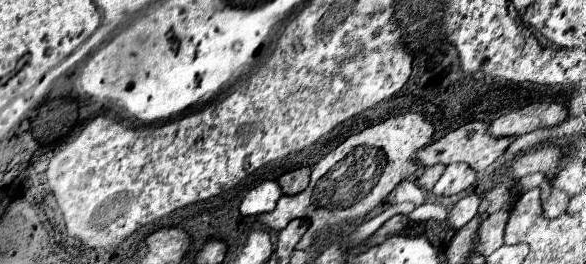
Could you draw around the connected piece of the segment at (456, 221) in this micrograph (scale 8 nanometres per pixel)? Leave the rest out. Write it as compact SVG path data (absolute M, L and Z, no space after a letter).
M471 192L471 194L467 194L467 196L463 196L461 200L457 200L455 204L453 204L453 208L449 210L449 224L453 226L453 228L463 228L475 214L477 214L477 208L479 208L479 204L481 204L481 198L475 194L475 192Z

